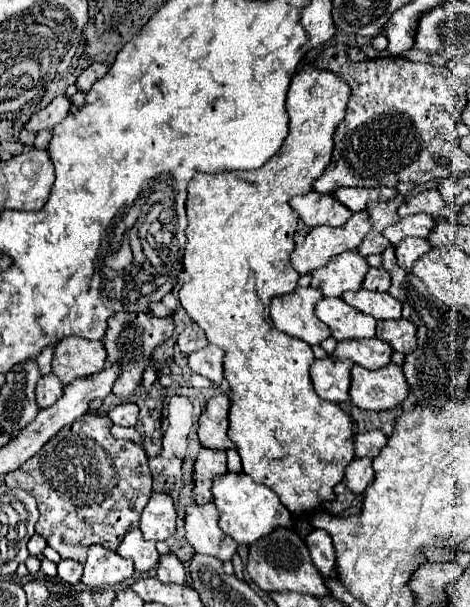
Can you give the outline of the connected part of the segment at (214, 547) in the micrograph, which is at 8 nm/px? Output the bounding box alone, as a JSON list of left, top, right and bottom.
[184,502,236,562]

